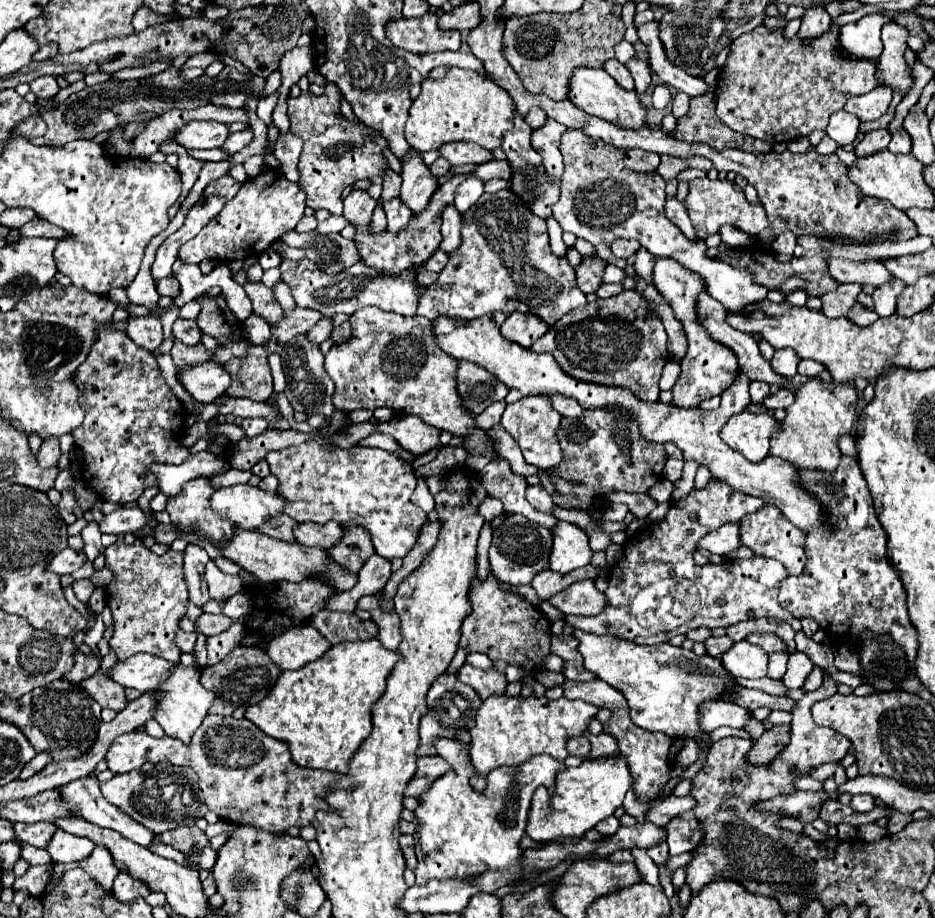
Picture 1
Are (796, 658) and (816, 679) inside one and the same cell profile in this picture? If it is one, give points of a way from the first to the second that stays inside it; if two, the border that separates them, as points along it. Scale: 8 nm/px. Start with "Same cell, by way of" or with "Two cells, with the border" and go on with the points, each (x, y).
Two cells, with the border (801, 688), (805, 679), (807, 679), (807, 675), (816, 666)

